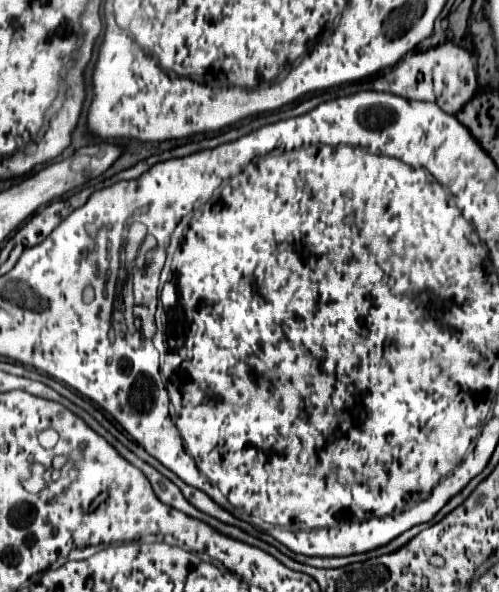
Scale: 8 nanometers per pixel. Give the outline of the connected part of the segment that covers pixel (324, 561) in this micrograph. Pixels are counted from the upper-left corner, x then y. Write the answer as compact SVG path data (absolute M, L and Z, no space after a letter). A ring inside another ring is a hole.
M278 546L278 550L286 556L290 556L292 560L298 560L298 562L304 562L304 564L310 564L310 566L316 566L316 568L342 568L346 564L352 564L352 562L360 562L362 556L350 556L350 558L306 558L302 554L290 554L290 550L286 550L286 546Z

